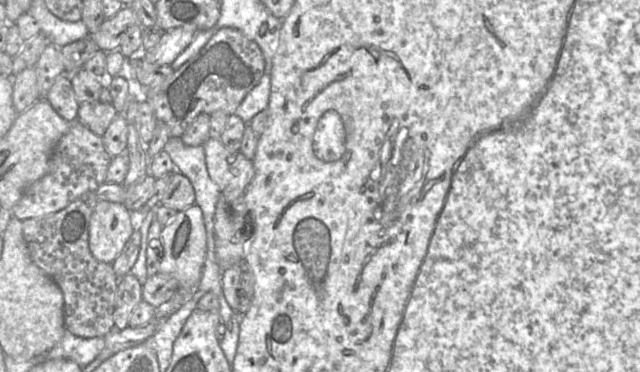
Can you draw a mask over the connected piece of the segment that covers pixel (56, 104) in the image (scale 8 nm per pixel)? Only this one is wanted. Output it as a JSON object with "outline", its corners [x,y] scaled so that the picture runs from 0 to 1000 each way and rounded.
{"outline":[[[109,202],[91,204],[69,266],[98,320],[116,331],[120,325],[123,277],[109,218]]]}

